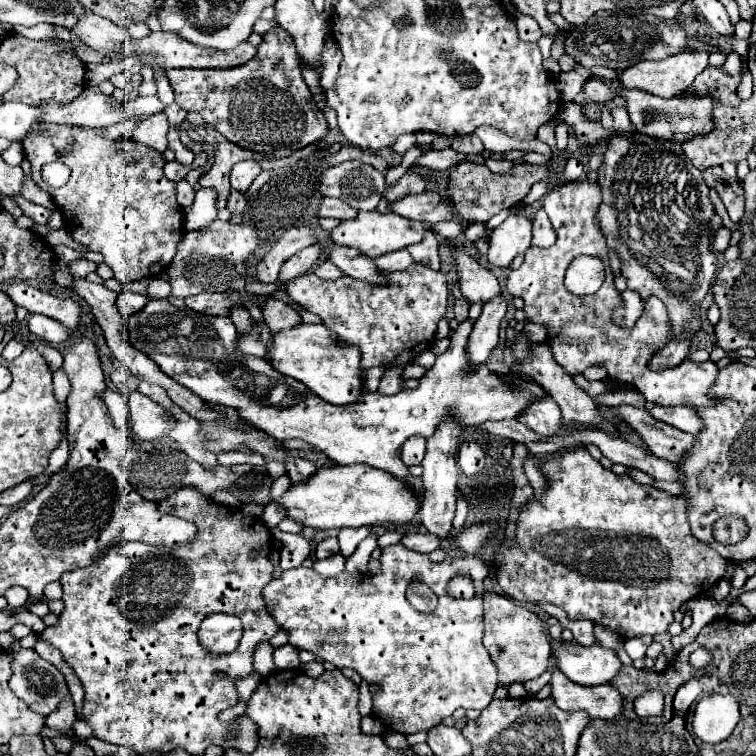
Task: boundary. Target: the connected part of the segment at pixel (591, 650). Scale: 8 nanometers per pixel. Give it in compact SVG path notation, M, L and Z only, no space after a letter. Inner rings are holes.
M564 645L554 653L554 665L578 685L602 685L608 683L622 663L618 661L612 649L602 645L582 647L582 645Z

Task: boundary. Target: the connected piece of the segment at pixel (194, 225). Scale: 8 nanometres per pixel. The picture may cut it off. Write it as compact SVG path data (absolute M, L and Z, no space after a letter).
M200 187L196 191L196 201L190 207L190 211L184 215L184 227L186 229L198 229L208 225L218 215L218 191L214 187Z

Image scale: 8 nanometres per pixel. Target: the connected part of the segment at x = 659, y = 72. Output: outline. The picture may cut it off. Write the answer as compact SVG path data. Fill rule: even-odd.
M684 51L684 53L678 53L678 55L672 55L664 61L636 63L634 67L628 67L620 75L620 83L624 87L630 87L630 89L644 89L644 91L654 93L662 99L672 99L672 97L682 95L694 83L694 77L700 75L706 67L708 67L708 53L704 53L704 51Z

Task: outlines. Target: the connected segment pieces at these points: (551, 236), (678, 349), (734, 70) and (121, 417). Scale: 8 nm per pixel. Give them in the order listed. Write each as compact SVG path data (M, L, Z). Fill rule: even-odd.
M540 209L534 217L534 237L532 237L532 245L534 247L552 247L556 243L556 233L552 229L552 223L546 215L544 209Z
M674 339L670 341L658 355L650 360L652 369L665 369L666 367L674 367L686 359L688 351L690 351L692 339Z
M732 51L727 55L727 58L722 65L722 69L728 74L735 75L740 72L741 66L741 56L735 51Z
M106 389L102 393L102 399L104 399L104 403L108 408L114 427L116 429L126 429L128 423L130 423L128 398L120 395L118 391Z

